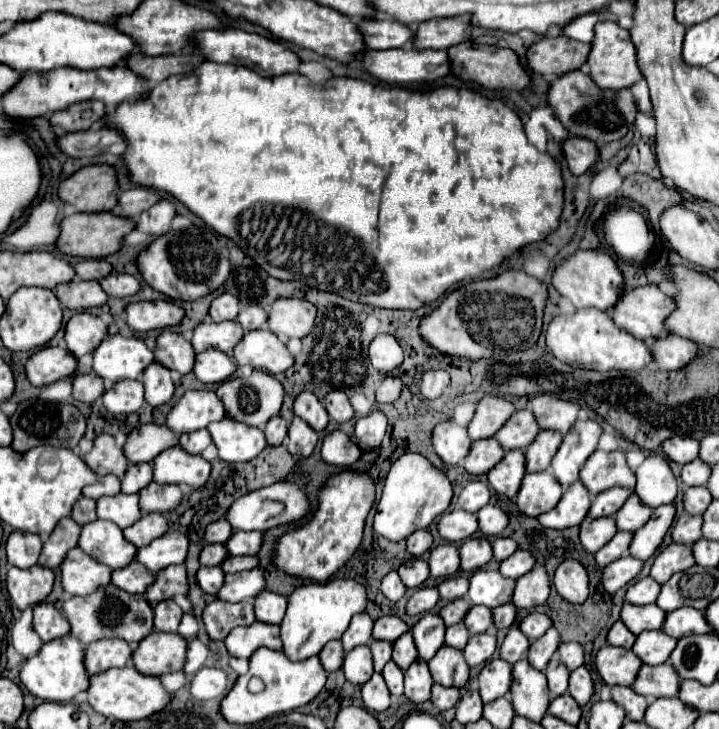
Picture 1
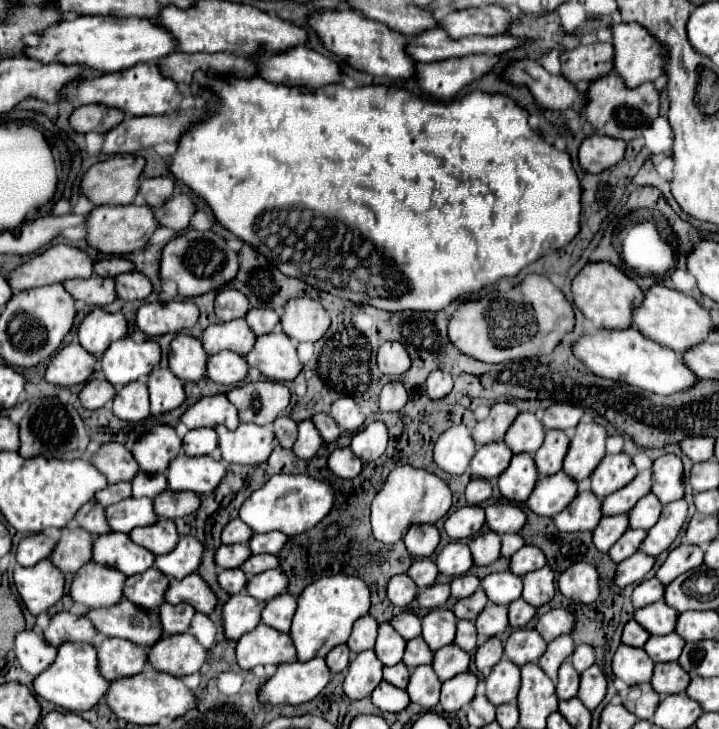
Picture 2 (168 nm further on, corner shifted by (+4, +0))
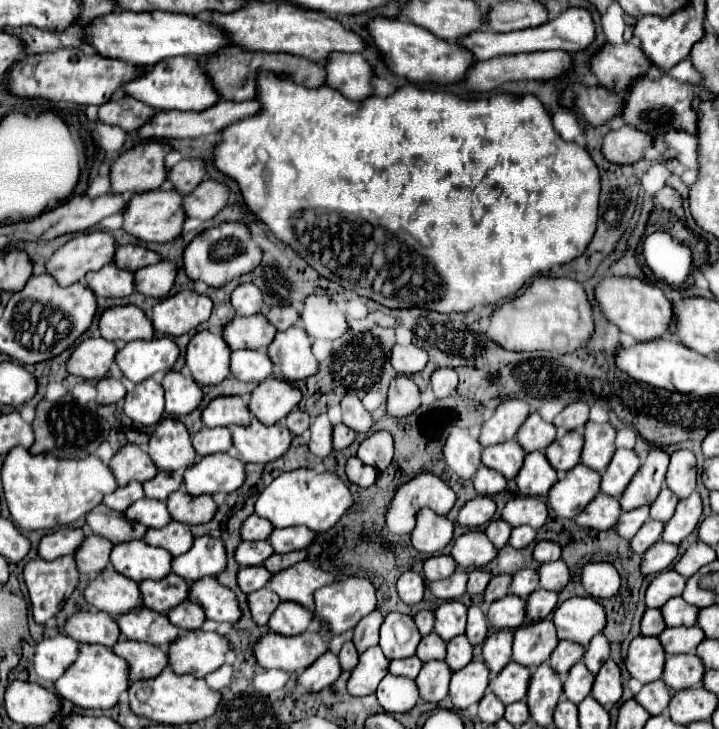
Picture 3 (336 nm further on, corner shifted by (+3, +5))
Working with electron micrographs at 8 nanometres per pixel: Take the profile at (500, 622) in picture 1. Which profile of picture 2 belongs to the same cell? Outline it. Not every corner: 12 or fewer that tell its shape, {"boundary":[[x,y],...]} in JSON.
{"boundary":[[522,599],[508,605],[508,623],[524,627],[536,609]]}

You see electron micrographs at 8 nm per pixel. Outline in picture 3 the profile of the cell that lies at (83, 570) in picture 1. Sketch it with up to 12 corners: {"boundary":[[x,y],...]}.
{"boundary":[[103,570],[85,598],[113,618],[143,608],[139,584]]}

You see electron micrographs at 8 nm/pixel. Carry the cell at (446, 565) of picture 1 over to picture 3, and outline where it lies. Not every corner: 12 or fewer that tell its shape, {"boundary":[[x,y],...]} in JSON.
{"boundary":[[483,530],[459,536],[451,556],[461,568],[481,568],[499,554]]}

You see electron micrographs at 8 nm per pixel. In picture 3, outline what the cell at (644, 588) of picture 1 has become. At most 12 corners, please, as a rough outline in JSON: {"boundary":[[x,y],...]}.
{"boundary":[[673,568],[659,572],[645,594],[647,608],[681,596],[687,578]]}

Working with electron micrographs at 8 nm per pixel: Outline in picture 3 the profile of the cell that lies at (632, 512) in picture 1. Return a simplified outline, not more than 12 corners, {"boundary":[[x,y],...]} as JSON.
{"boundary":[[667,486],[651,504],[651,518],[667,522],[679,498]]}

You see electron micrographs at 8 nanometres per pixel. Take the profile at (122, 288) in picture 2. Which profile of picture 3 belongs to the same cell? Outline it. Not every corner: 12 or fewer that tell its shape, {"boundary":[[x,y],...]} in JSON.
{"boundary":[[169,260],[137,270],[137,292],[165,298],[177,266]]}

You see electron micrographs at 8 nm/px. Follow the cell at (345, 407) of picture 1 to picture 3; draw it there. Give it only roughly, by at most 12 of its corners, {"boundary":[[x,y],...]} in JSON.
{"boundary":[[357,396],[341,402],[343,424],[355,432],[371,432],[373,418]]}

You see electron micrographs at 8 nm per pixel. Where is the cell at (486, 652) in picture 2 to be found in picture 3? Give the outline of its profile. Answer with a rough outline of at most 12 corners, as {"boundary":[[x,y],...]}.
{"boundary":[[511,630],[487,636],[483,662],[491,678],[511,662]]}

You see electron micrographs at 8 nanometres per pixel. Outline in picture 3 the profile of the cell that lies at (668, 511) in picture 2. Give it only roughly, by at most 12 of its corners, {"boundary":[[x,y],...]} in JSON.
{"boundary":[[699,492],[683,498],[665,524],[663,542],[679,544],[699,524]]}

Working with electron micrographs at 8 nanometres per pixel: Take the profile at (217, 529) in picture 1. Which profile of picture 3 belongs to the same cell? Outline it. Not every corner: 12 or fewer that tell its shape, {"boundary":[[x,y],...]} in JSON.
{"boundary":[[253,514],[241,526],[243,540],[267,540],[271,522]]}

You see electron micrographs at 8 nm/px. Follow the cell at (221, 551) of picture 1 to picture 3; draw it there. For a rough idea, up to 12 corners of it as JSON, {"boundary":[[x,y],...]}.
{"boundary":[[243,542],[235,558],[241,566],[259,566],[275,550],[269,542]]}

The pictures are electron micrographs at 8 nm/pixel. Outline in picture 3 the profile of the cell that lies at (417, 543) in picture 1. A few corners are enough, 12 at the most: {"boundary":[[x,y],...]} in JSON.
{"boundary":[[423,508],[411,532],[415,550],[439,554],[453,540],[453,522]]}

